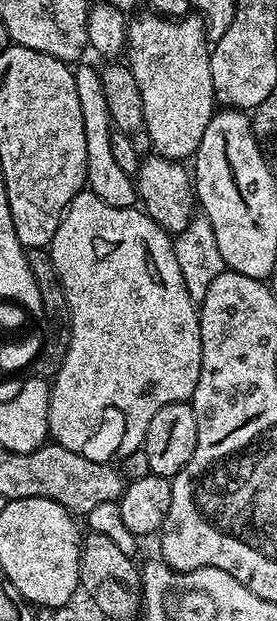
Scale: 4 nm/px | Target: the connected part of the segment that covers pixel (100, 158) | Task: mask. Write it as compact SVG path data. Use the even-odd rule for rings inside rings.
M78 64L73 67L76 80L76 96L80 99L80 112L84 116L84 132L88 144L88 160L86 161L86 186L89 193L94 194L104 204L112 204L116 208L131 208L136 202L136 182L126 175L112 154L112 123L108 103L104 100L104 89L97 69Z

